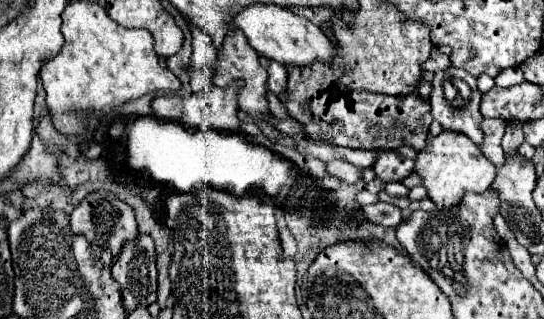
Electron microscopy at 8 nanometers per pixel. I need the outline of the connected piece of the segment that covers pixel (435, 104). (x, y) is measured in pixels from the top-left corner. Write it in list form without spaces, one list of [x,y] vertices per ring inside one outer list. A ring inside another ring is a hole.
[[[450,67],[450,69],[434,75],[432,95],[430,95],[432,117],[442,125],[444,131],[462,133],[462,135],[470,137],[476,145],[484,143],[484,131],[480,129],[480,123],[484,121],[484,117],[480,113],[480,99],[482,99],[482,93],[476,87],[476,79],[470,73]],[[452,79],[462,79],[472,89],[470,103],[464,109],[452,109],[444,99],[444,81],[452,81]]]

